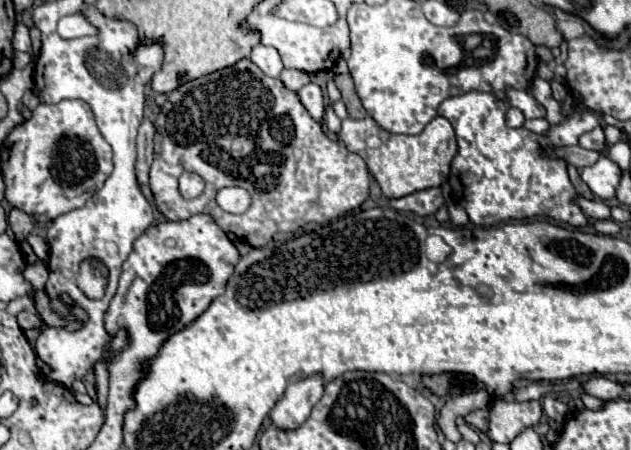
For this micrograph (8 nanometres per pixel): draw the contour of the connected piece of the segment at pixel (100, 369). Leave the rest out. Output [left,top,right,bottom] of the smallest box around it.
[95,360,109,408]

